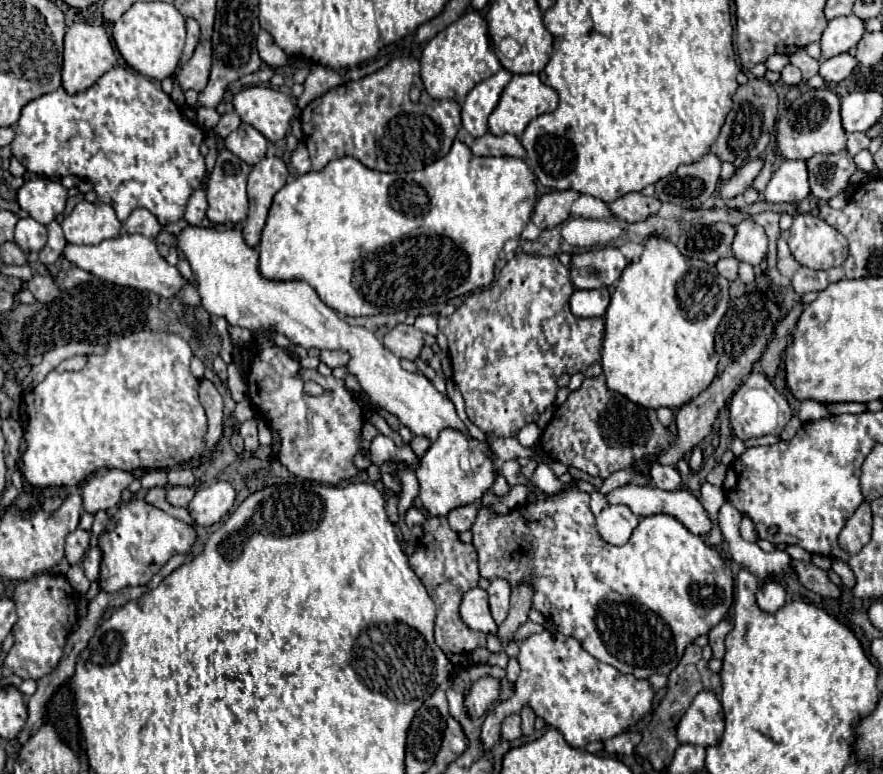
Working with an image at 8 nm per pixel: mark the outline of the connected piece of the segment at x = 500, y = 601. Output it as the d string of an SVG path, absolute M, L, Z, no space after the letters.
M493 580L487 588L489 594L489 606L491 606L491 614L493 620L497 624L501 624L507 618L507 610L509 610L509 594L511 594L511 586L507 580Z

